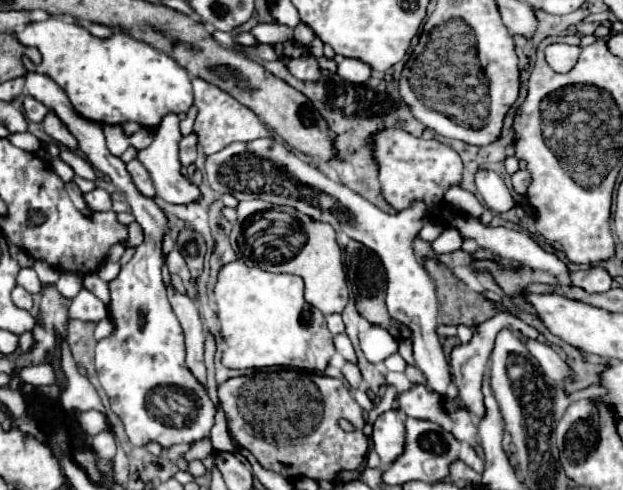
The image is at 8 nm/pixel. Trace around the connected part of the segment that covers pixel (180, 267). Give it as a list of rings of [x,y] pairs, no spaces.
[[[171,250],[171,254],[167,256],[167,264],[169,264],[171,274],[179,274],[181,276],[181,280],[183,280],[183,284],[187,288],[187,296],[193,298],[195,296],[195,288],[191,284],[191,274],[189,274],[189,268],[187,268],[183,256],[179,254],[179,250]]]

